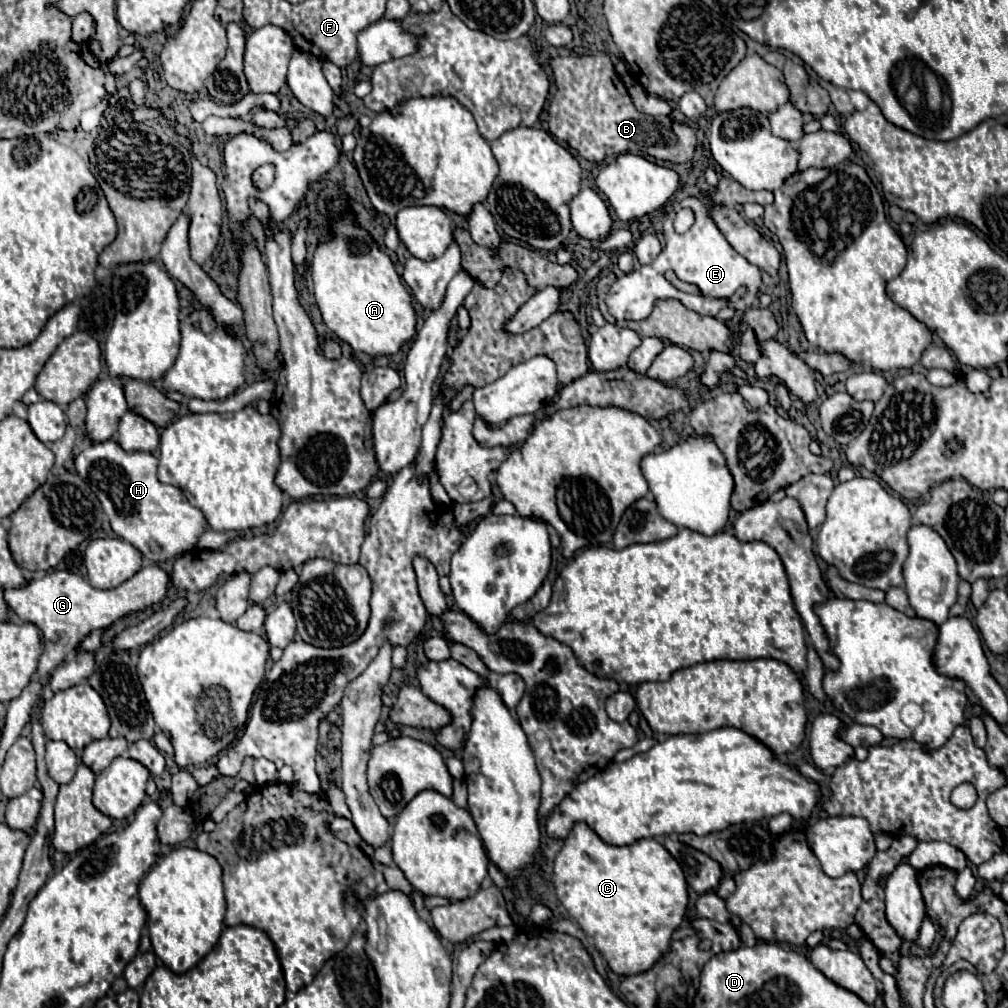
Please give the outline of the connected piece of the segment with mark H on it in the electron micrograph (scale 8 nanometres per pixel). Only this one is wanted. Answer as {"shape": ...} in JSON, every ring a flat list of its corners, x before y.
{"shape":[[115,440,89,444,77,458,75,468,103,504,113,532,133,544,151,562,167,562,197,548,203,532,209,530,205,514,191,506,185,494,157,478,157,458,149,452,125,454]]}

